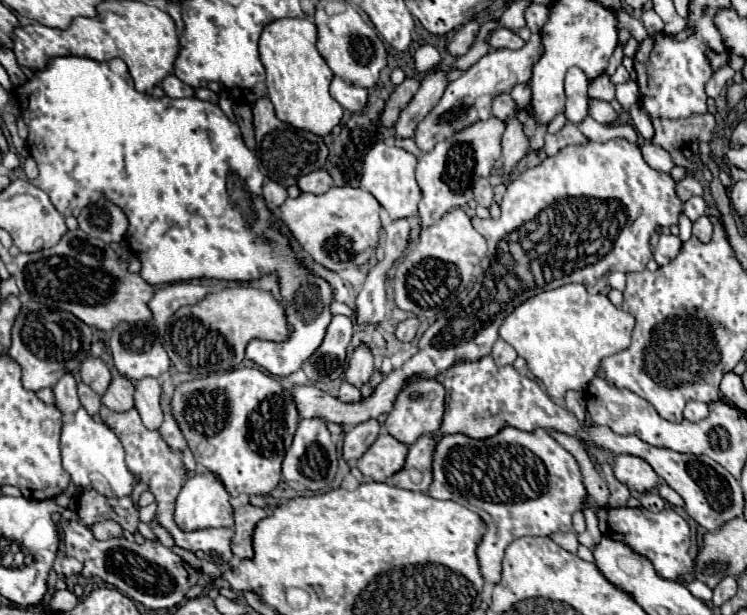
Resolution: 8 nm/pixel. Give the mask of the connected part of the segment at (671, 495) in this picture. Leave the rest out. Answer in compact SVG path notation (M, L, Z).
M660 484L660 486L658 486L658 494L660 494L666 502L670 502L672 506L680 506L680 508L684 506L684 504L682 504L682 496L678 496L678 492L674 492L668 484Z

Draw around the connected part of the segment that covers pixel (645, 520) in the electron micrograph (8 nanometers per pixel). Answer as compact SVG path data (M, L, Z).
M600 508L598 520L604 536L620 540L634 548L634 552L646 556L662 578L676 580L678 576L692 572L694 562L688 556L690 528L686 520L680 518L674 510L662 510L654 514L646 508Z

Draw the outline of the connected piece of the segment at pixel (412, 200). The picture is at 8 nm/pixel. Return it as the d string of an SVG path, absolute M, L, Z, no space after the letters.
M378 142L366 152L362 160L362 172L360 172L360 186L368 190L382 208L390 214L390 218L404 218L404 216L416 216L418 212L418 200L420 200L420 188L414 178L416 170L416 156L410 154L404 148L388 146L386 142Z

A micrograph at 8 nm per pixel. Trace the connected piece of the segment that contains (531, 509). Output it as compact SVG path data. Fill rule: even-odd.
M502 428L502 432L490 436L490 440L470 440L470 436L462 436L462 432L438 436L428 494L467 506L486 523L488 529L476 554L482 578L488 584L498 584L502 556L510 542L522 536L570 532L572 514L584 508L586 498L576 458L548 436L544 428L538 428L538 432Z

